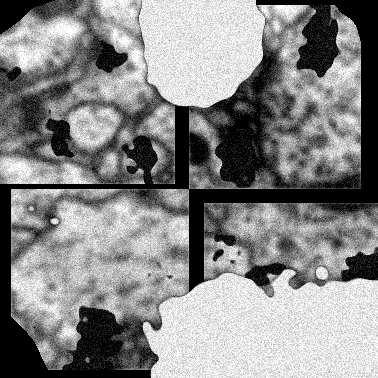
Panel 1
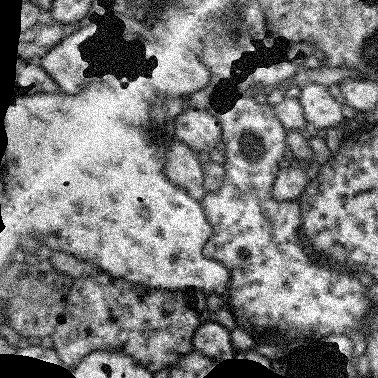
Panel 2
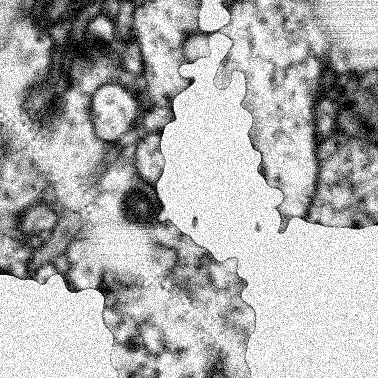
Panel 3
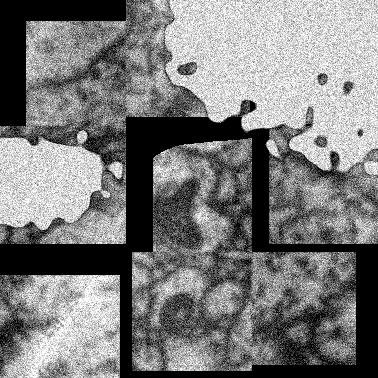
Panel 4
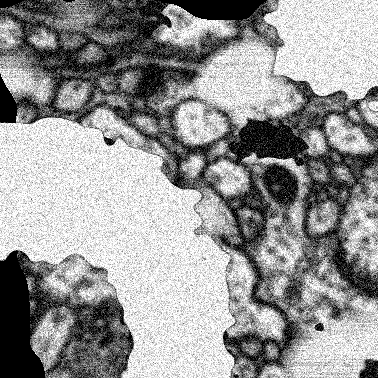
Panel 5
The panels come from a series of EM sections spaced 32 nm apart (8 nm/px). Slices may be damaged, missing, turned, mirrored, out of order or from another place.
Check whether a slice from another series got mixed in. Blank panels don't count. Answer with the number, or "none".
none

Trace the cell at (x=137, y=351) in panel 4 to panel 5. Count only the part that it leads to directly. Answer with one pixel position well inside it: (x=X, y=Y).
(x=322, y=216)

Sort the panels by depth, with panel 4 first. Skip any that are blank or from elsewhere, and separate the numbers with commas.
4, 3, 5, 1, 2

